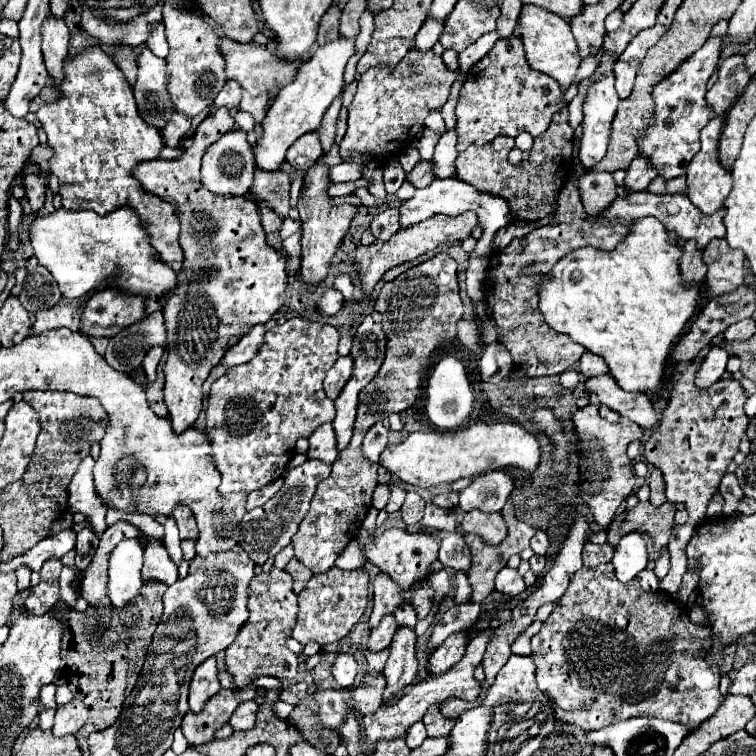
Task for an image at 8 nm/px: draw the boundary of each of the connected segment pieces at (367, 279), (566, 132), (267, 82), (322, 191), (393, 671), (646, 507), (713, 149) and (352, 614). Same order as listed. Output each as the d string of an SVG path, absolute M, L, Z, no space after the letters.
M461 213L457 217L449 217L449 215L433 215L421 223L415 223L407 229L397 231L389 241L375 241L369 247L357 247L357 257L355 257L355 265L357 265L357 273L361 275L361 285L365 295L369 295L373 291L373 287L377 285L377 281L383 277L383 273L403 261L413 261L419 255L435 249L437 245L445 243L445 241L461 241L465 237L471 235L473 227L477 225L477 215L475 213Z
M561 107L553 115L549 129L533 141L529 159L519 165L507 163L507 153L513 147L513 139L507 135L497 135L487 145L469 145L455 159L457 177L461 181L473 185L475 189L481 189L481 193L491 193L491 195L503 197L511 205L515 219L527 219L527 221L543 219L545 215L553 213L555 197L571 169L573 127L569 125L567 117L569 117L567 107Z
M221 37L221 43L219 43L219 51L225 59L225 75L227 79L235 79L241 83L243 89L247 89L253 97L257 97L259 93L263 91L269 91L273 87L281 87L281 85L287 85L297 69L293 67L291 61L287 59L279 59L277 55L269 53L263 45L257 45L257 43L237 43L233 39L227 39L227 37Z
M315 161L315 165L311 165L307 169L307 173L305 173L303 189L301 189L299 203L297 203L297 209L299 209L299 215L301 215L301 223L303 223L301 277L307 283L307 289L311 289L315 283L319 283L327 275L327 267L329 267L337 247L341 245L341 239L345 237L353 215L357 213L355 205L335 203L337 197L331 197L327 193L331 185L333 185L333 181L329 177L329 167L323 161Z
M397 627L395 637L389 647L389 659L385 663L385 701L397 695L405 685L413 683L417 675L417 657L415 657L415 629L413 627Z
M665 501L661 507L655 507L653 503L637 503L635 509L621 515L621 531L631 533L637 529L643 529L651 535L655 555L667 547L671 529L673 529L673 515L675 515L675 503Z
M715 117L711 119L703 129L701 129L701 149L699 153L693 157L693 161L687 167L687 185L689 185L689 195L691 195L691 203L695 207L699 207L705 215L715 213L717 209L721 209L725 205L725 199L733 187L731 181L731 173L725 171L719 163L717 157L717 145L719 145L719 135L723 129L723 117Z
M333 567L327 573L313 575L305 589L297 595L299 613L295 627L291 629L291 637L295 637L301 645L307 645L309 641L327 645L343 639L349 633L349 629L361 619L367 607L367 583L369 575L365 573L365 569L343 571Z

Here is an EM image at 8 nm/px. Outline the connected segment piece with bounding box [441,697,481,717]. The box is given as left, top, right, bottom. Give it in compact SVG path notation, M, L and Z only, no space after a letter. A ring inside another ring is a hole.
M479 697L477 701L473 701L473 703L457 701L457 699L453 699L453 701L445 701L445 705L441 705L441 713L443 713L445 717L459 717L459 713L463 713L465 709L475 707L475 705L479 705L479 703L481 703L481 697Z

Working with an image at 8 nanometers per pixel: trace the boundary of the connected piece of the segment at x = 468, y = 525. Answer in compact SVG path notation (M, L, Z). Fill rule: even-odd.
M479 509L467 511L459 523L465 533L479 535L487 545L499 545L505 535L505 521L501 513L483 513Z

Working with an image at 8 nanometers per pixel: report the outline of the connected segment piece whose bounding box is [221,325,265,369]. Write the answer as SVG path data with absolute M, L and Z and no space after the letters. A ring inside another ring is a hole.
M253 325L253 329L247 335L243 335L237 345L227 349L227 353L223 355L221 363L227 369L231 369L235 365L241 365L241 363L247 363L253 357L253 353L257 351L257 347L261 345L263 335L265 335L265 327L263 325Z

